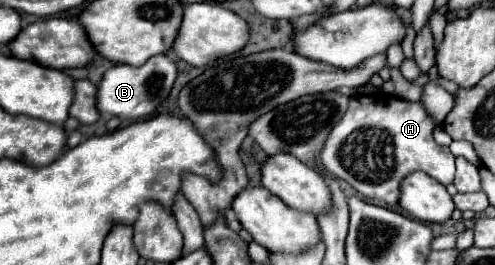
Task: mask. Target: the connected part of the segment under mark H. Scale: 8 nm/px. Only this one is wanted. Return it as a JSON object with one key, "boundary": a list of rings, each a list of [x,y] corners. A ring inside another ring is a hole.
{"boundary":[[[388,94],[374,96],[352,96],[350,106],[338,126],[330,132],[326,146],[322,148],[320,162],[328,174],[334,178],[346,180],[362,198],[374,200],[378,204],[396,206],[400,200],[400,182],[412,172],[424,172],[430,178],[438,180],[442,186],[448,186],[454,180],[454,156],[448,148],[438,146],[432,138],[432,130],[436,128],[434,118],[428,114],[424,104],[400,100]]]}

